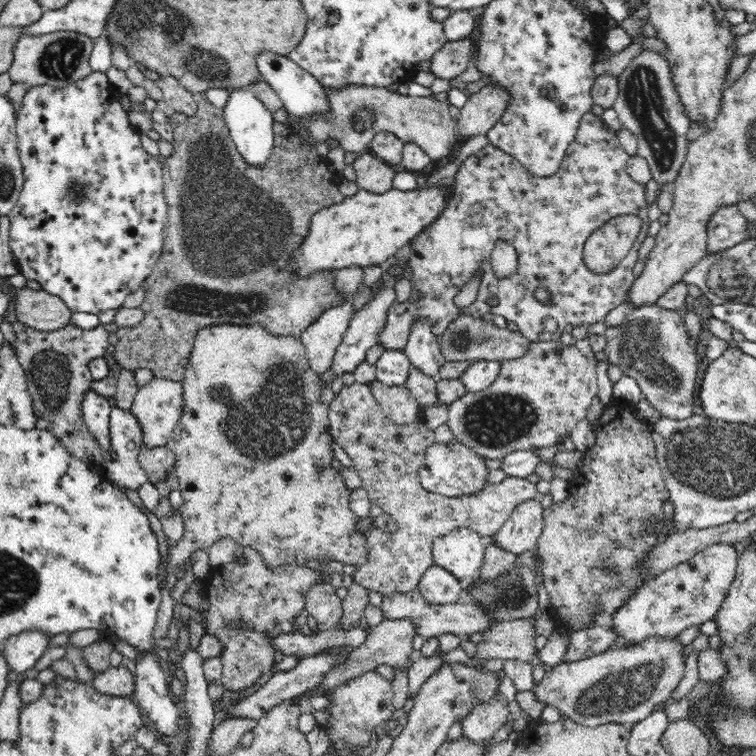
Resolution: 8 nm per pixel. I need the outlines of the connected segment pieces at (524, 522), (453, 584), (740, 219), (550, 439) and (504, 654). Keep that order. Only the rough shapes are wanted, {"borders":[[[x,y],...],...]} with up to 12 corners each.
{"borders":[[[518,504],[492,542],[518,556],[536,552],[544,508]],[[430,566],[418,582],[428,604],[456,604],[464,582],[442,566]],[[724,206],[708,222],[708,254],[746,240],[748,224],[736,206]],[[528,346],[450,404],[484,460],[562,446],[598,396],[576,346]],[[532,618],[496,622],[474,660],[538,660]]]}

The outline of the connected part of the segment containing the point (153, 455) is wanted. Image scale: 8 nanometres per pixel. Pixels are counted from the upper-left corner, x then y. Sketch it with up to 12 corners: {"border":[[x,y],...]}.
{"border":[[166,446],[142,448],[140,464],[152,484],[174,472],[176,454]]}

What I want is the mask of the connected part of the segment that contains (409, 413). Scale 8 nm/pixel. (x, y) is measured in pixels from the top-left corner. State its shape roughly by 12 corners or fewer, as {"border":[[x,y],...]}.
{"border":[[368,384],[382,414],[394,424],[422,422],[410,388]]}

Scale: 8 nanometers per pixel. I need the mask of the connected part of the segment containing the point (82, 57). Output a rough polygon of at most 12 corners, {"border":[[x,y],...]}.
{"border":[[78,32],[22,36],[14,84],[64,88],[88,78],[94,44]]}

